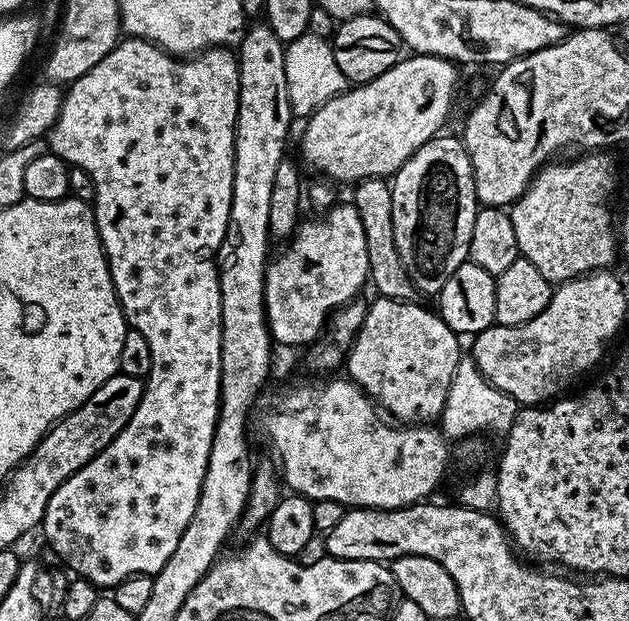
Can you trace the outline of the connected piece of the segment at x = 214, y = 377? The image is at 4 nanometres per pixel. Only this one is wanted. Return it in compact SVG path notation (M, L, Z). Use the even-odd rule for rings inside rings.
M125 38L117 43L103 59L99 62L95 62L95 66L91 66L91 70L87 70L87 74L83 74L78 80L72 81L72 83L64 89L61 112L58 115L56 123L47 133L48 151L65 161L66 164L74 168L82 168L83 170L87 170L87 174L91 174L93 185L95 186L95 194L93 195L91 207L93 216L97 219L97 229L99 230L99 238L101 239L101 245L105 251L105 257L109 260L109 269L111 270L111 278L115 286L115 294L119 298L121 309L125 311L126 325L144 338L147 345L150 347L151 354L149 374L144 377L145 393L139 402L139 406L135 410L135 414L131 414L127 426L123 426L123 430L114 438L111 442L111 446L107 446L99 454L95 454L95 458L91 458L91 462L87 462L87 466L83 466L83 470L71 474L71 478L67 478L67 482L63 482L63 486L59 486L59 490L55 490L55 494L51 494L51 502L47 502L47 510L43 514L39 525L40 531L45 531L45 540L53 547L54 554L73 571L73 574L76 574L80 579L88 580L89 583L98 590L112 590L116 588L117 585L122 584L129 576L153 576L159 570L163 570L163 566L167 566L167 558L171 558L171 554L175 554L175 546L179 546L179 538L183 534L183 530L187 530L187 522L191 522L191 514L195 514L195 506L199 502L199 490L203 486L203 474L207 474L207 458L211 454L211 442L215 434L217 415L219 414L219 406L221 405L221 291L219 290L219 274L217 273L217 251L225 237L227 222L231 214L233 155L235 154L235 122L237 121L238 106L239 70L237 69L237 58L228 47L206 48L205 51L198 52L188 58L178 58L169 55L164 48L157 47L157 45L152 44L150 40Z

